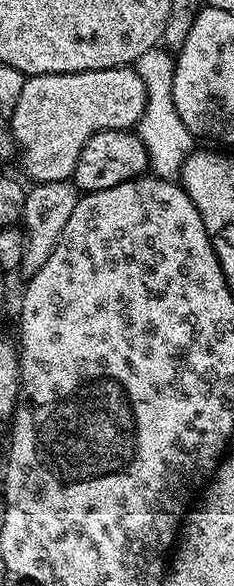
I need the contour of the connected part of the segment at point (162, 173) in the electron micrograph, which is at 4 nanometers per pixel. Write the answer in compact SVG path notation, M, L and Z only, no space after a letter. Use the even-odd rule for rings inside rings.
M154 46L142 57L138 57L134 69L138 77L142 77L142 85L146 85L146 109L134 131L139 135L142 145L146 145L148 165L151 174L158 179L179 180L180 170L184 164L185 148L180 148L182 128L180 118L174 109L174 69L173 56L167 50Z

